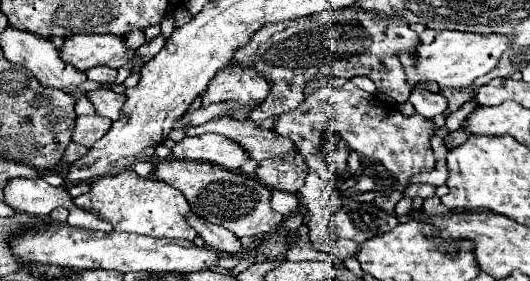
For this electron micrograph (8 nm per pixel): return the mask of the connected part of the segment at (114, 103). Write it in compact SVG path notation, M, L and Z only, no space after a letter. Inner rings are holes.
M91 91L87 93L87 97L91 99L91 103L95 105L97 113L111 119L111 121L117 121L121 117L121 109L125 105L125 95L117 95L115 91Z

